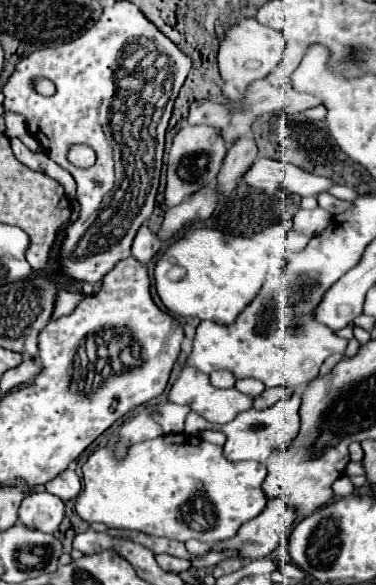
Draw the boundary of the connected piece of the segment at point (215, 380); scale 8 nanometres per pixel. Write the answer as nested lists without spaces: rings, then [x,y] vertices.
[[[224,370],[214,371],[210,374],[210,382],[215,387],[226,389],[235,385],[236,379],[232,373]]]

